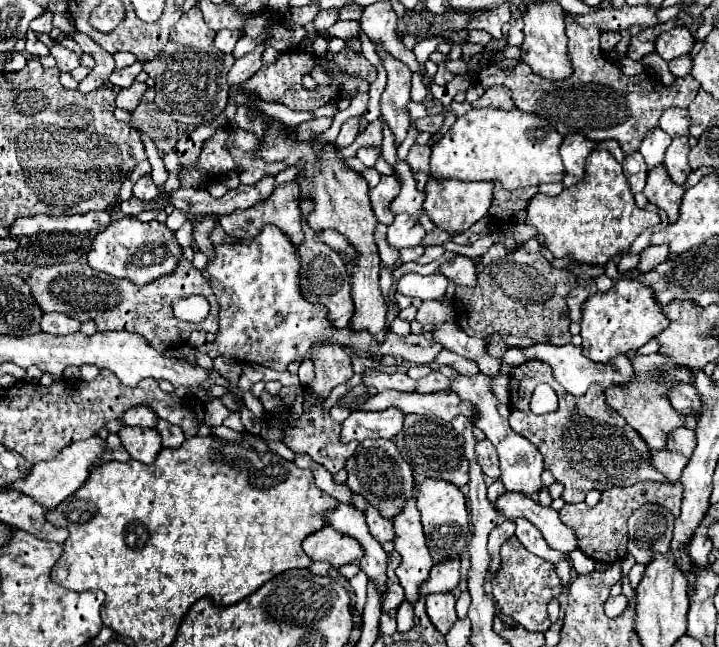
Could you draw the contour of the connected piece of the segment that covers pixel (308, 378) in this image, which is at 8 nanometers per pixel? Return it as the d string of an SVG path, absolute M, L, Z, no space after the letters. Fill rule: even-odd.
M308 358L304 359L298 369L298 377L303 386L308 386L315 376L314 365Z

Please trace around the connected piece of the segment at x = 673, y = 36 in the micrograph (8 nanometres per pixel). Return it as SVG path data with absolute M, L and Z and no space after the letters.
M674 27L672 31L660 33L656 37L656 41L654 41L656 53L664 61L670 61L674 57L688 55L690 49L692 49L692 45L694 45L694 37L690 35L690 29L688 27Z

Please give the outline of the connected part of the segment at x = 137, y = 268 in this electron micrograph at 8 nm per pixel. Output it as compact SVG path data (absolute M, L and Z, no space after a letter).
M122 217L112 221L104 231L100 231L86 255L88 265L96 271L130 279L136 285L152 283L162 275L170 275L182 257L180 245L174 239L174 233L158 221L138 221L136 217Z

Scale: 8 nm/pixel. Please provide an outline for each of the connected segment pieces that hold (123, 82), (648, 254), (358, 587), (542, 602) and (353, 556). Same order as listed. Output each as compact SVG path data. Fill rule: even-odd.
M136 61L134 65L130 65L130 67L126 67L126 69L114 71L114 73L110 75L110 83L114 83L116 87L130 87L130 85L134 83L136 75L140 73L140 69L142 69L142 63Z
M650 245L648 249L644 249L640 253L640 263L638 263L638 269L642 273L646 271L652 271L656 265L660 265L662 261L668 259L668 247L666 245Z
M360 571L356 577L350 579L350 585L352 585L354 593L356 593L356 609L358 611L362 611L362 607L366 603L366 581L368 581L368 577L366 577L364 571Z
M512 535L500 549L502 569L492 579L492 593L500 611L512 619L516 619L528 631L546 631L550 627L546 605L562 593L560 579L554 573L554 565L542 557L530 553L516 535Z
M324 525L320 531L308 535L302 543L304 553L314 561L328 561L330 565L346 565L358 561L364 553L356 539L350 535L338 533L330 525Z

